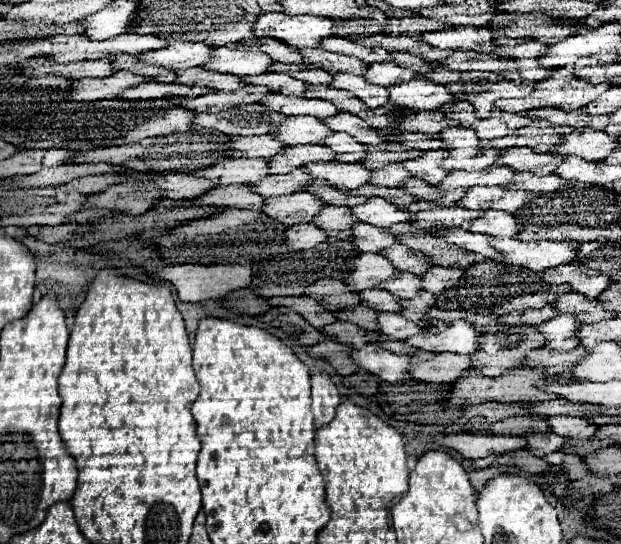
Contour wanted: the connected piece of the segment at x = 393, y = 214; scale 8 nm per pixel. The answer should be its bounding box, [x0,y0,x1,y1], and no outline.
[351,197,413,229]

